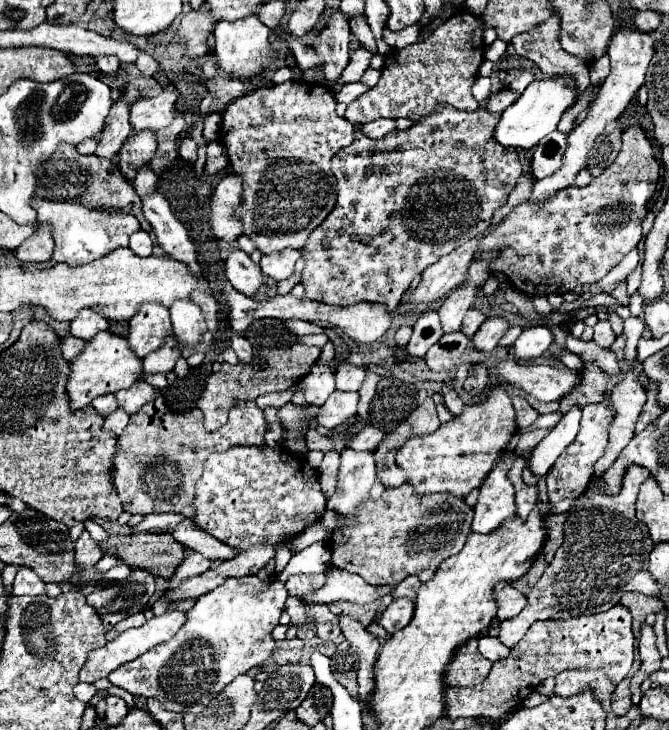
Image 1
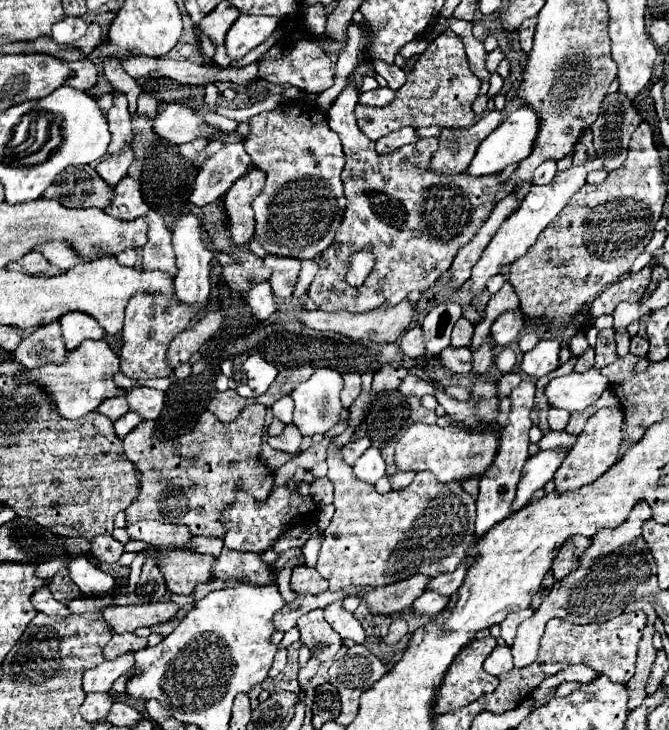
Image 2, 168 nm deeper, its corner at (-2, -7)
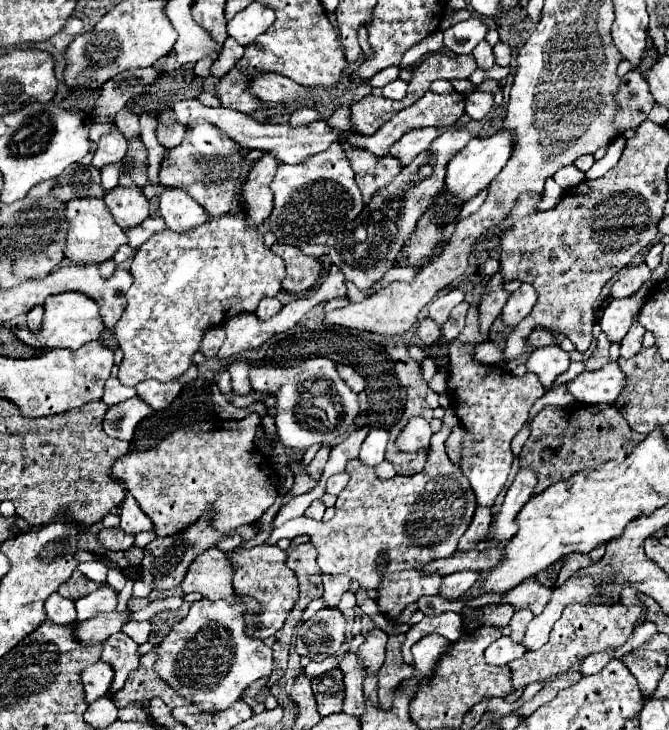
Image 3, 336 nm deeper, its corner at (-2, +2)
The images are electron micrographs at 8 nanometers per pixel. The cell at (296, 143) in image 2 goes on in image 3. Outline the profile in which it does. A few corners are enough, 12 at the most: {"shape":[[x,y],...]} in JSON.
{"shape":[[340,142],[280,164],[268,226],[324,244],[364,208]]}

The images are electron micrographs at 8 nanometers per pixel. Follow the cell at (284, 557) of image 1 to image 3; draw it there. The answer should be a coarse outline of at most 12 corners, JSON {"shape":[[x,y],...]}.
{"shape":[[254,598],[194,602],[156,674],[208,714],[272,672]]}

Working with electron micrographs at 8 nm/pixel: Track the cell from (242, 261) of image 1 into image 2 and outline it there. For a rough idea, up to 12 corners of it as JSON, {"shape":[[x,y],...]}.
{"shape":[[268,281],[246,293],[252,315],[268,321],[276,311]]}

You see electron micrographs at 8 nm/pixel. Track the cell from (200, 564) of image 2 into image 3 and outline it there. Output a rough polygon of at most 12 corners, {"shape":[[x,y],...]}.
{"shape":[[222,550],[196,556],[180,586],[232,602],[232,564]]}

